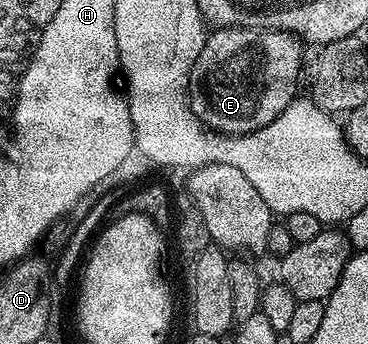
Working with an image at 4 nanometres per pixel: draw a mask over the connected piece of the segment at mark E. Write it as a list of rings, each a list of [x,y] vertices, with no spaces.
[[[223,27],[206,34],[199,57],[189,68],[189,108],[210,132],[226,137],[246,135],[263,129],[287,105],[298,98],[297,78],[301,75],[301,47],[296,35],[287,31],[267,31],[255,27]]]

